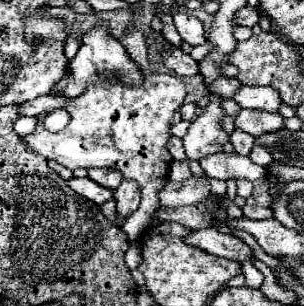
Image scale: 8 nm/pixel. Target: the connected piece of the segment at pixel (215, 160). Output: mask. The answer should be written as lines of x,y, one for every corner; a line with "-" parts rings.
220,153
220,155
204,155
200,165
208,177
214,179
247,179
254,182
266,177
266,169
254,164
248,156
236,153

